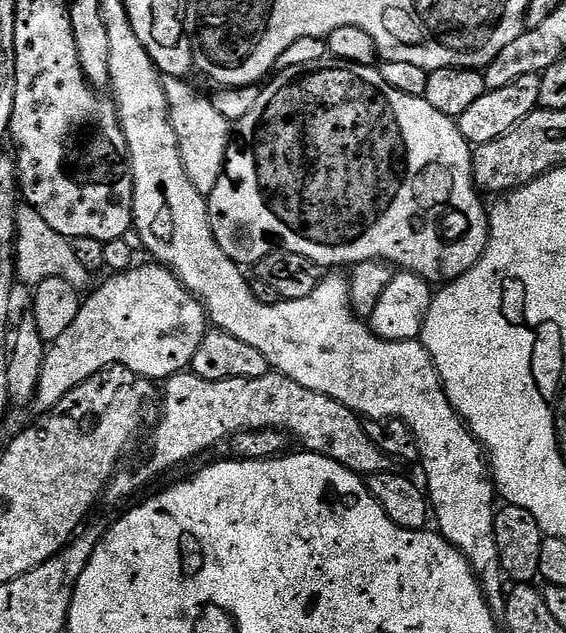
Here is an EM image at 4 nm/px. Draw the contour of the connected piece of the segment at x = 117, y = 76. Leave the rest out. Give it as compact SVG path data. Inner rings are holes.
M124 23L113 24L109 30L109 83L111 85L111 93L113 92L112 99L115 101L116 107L116 119L121 125L121 134L124 137L125 144L129 147L129 152L135 152L135 158L137 158L137 152L143 152L147 154L151 160L151 164L155 164L155 172L163 172L163 174L155 174L155 176L165 176L165 188L173 188L173 192L169 192L169 196L161 196L163 198L163 206L161 206L161 212L153 224L153 232L159 240L159 246L175 246L171 248L171 256L165 264L165 267L169 271L176 274L178 280L185 285L188 292L192 292L202 304L205 305L205 311L208 319L213 320L218 329L222 332L230 332L235 334L235 338L239 338L243 342L247 342L247 346L255 346L255 350L259 350L259 354L263 354L263 358L267 358L270 369L282 372L287 378L291 378L295 382L299 382L299 386L307 386L307 390L315 390L319 394L329 396L333 400L338 400L343 406L347 406L353 412L357 413L362 418L368 418L371 420L402 420L406 426L415 434L417 439L417 455L419 457L419 465L425 471L425 480L423 479L424 487L427 489L427 499L431 505L432 511L435 513L435 524L439 529L442 536L453 545L454 548L459 549L462 556L468 560L472 566L474 573L478 576L482 589L486 595L486 599L489 601L489 606L495 614L502 613L505 608L505 575L501 570L501 563L499 562L499 550L497 549L497 543L495 542L495 534L493 533L493 518L495 515L495 503L493 504L493 496L495 500L495 485L491 479L491 468L487 463L486 453L483 451L483 445L472 432L469 431L468 424L461 419L459 413L457 413L451 406L451 402L447 398L445 393L445 385L441 382L441 376L437 373L436 366L433 365L433 359L425 345L421 343L420 339L416 340L383 340L376 332L373 331L372 327L362 317L357 315L357 311L353 308L353 298L351 295L351 284L348 279L345 280L341 276L329 276L326 275L320 286L311 294L307 294L307 298L299 298L298 300L282 300L280 304L264 304L259 302L255 298L250 281L245 281L245 276L242 269L235 261L229 260L227 254L223 254L223 250L219 246L219 242L215 242L215 234L211 230L211 222L209 221L209 206L206 197L199 194L199 190L195 190L195 186L191 186L191 178L187 178L187 170L183 166L183 158L181 157L181 151L177 148L177 139L175 138L175 130L173 129L173 123L169 121L169 107L167 106L167 98L165 97L165 85L163 83L162 73L158 72L153 66L153 59L147 54L147 50L143 46L143 42L139 42L139 38L133 33L133 29L126 26Z

